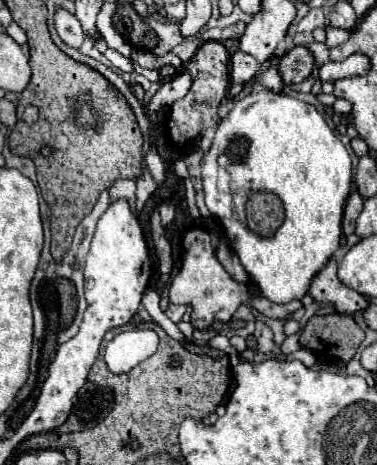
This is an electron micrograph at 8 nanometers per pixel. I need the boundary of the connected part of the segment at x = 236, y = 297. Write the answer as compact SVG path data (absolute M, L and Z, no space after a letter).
M194 228L188 232L188 240L190 246L184 252L184 260L182 260L182 268L180 272L174 276L172 284L170 284L170 302L172 304L190 304L192 306L192 314L190 314L190 324L194 330L202 330L206 326L210 326L212 322L230 322L234 312L244 304L250 306L254 310L258 310L260 314L274 318L274 320L286 320L290 314L294 314L298 308L302 308L300 300L288 302L288 304L274 304L274 314L272 314L272 302L266 300L264 296L254 296L248 288L248 284L240 284L236 282L224 268L222 264L218 264L218 260L214 258L214 248L210 244L210 236L206 230Z

